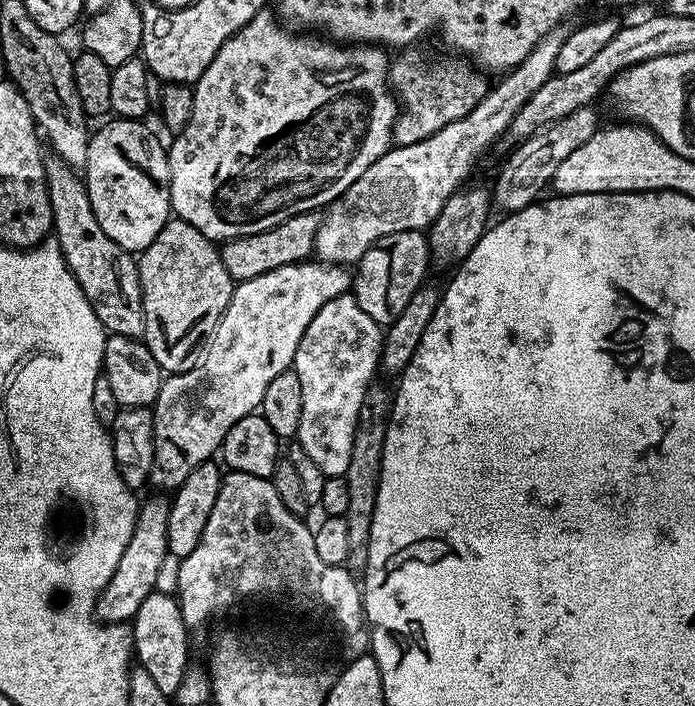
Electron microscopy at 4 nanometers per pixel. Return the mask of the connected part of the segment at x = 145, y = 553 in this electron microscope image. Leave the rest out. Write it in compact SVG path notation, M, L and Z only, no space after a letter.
M152 494L148 501L139 505L136 513L134 534L130 534L130 542L126 542L126 550L118 561L118 570L114 570L114 578L106 582L106 586L96 599L95 617L102 624L124 624L130 622L138 614L138 606L150 593L157 591L160 571L164 568L164 559L169 559L168 539L166 538L166 522L168 521L169 497L164 494Z

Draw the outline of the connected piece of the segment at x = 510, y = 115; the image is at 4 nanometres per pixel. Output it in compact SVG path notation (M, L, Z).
M563 27L553 30L550 35L544 36L534 50L514 69L507 74L501 75L500 80L494 86L489 87L488 93L466 114L466 118L458 118L458 122L450 122L438 130L430 138L422 142L414 142L410 146L393 146L388 149L374 166L358 178L358 182L350 185L341 196L328 205L320 221L320 229L316 235L315 255L326 264L343 264L345 266L355 265L366 254L370 246L374 246L383 236L389 236L395 232L405 232L414 230L415 232L427 230L438 218L442 206L457 192L465 183L468 171L472 168L472 163L495 142L501 135L507 133L511 120L518 114L528 99L536 90L541 89L542 84L556 72L556 63L558 62L558 50L562 50L562 44L566 42L568 32Z

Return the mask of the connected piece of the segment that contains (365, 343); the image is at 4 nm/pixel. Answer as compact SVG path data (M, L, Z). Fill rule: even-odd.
M345 294L326 302L326 306L322 306L322 310L318 310L318 314L314 314L314 322L310 322L310 326L306 326L306 334L302 334L302 342L298 342L294 370L298 374L298 382L302 382L302 422L298 422L295 439L306 450L306 454L310 454L310 458L314 458L314 462L318 462L318 470L322 470L325 477L343 476L344 471L350 466L350 450L354 446L354 430L358 426L364 395L368 393L369 387L373 383L372 375L377 375L378 372L381 343L381 325L376 324L374 318L370 318L370 314L366 314L366 310L362 310L362 306L358 306L355 295L352 294Z

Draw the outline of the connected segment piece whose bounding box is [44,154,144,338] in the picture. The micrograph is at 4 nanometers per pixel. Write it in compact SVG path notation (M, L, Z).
M49 155L44 161L44 177L48 183L54 239L59 242L64 261L74 274L82 294L90 302L101 326L118 336L143 337L144 307L140 293L140 270L133 253L128 252L94 218L88 185L81 173L61 156Z

